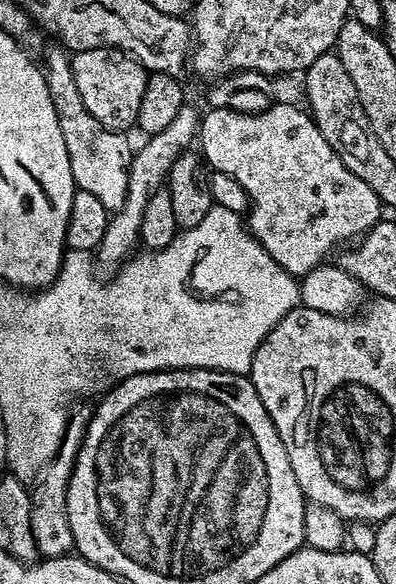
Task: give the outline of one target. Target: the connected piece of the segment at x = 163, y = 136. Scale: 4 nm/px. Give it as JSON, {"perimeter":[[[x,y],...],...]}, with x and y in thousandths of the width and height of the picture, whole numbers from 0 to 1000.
{"perimeter":[[[472,176],[452,190],[452,197],[442,197],[442,211],[432,211],[432,217],[384,229],[384,233],[369,240],[376,243],[371,243],[356,257],[348,253],[343,260],[338,260],[336,277],[326,289],[326,327],[321,330],[321,341],[311,354],[293,360],[293,363],[278,370],[275,387],[255,411],[250,438],[255,438],[270,452],[285,454],[283,457],[295,457],[338,438],[356,409],[361,361],[371,361],[371,348],[381,341],[381,334],[419,315],[437,281],[452,272],[457,262],[470,260],[470,257],[485,250],[477,248],[485,241],[490,247],[500,228],[503,193],[495,193],[495,190],[485,187],[485,178]]]}

